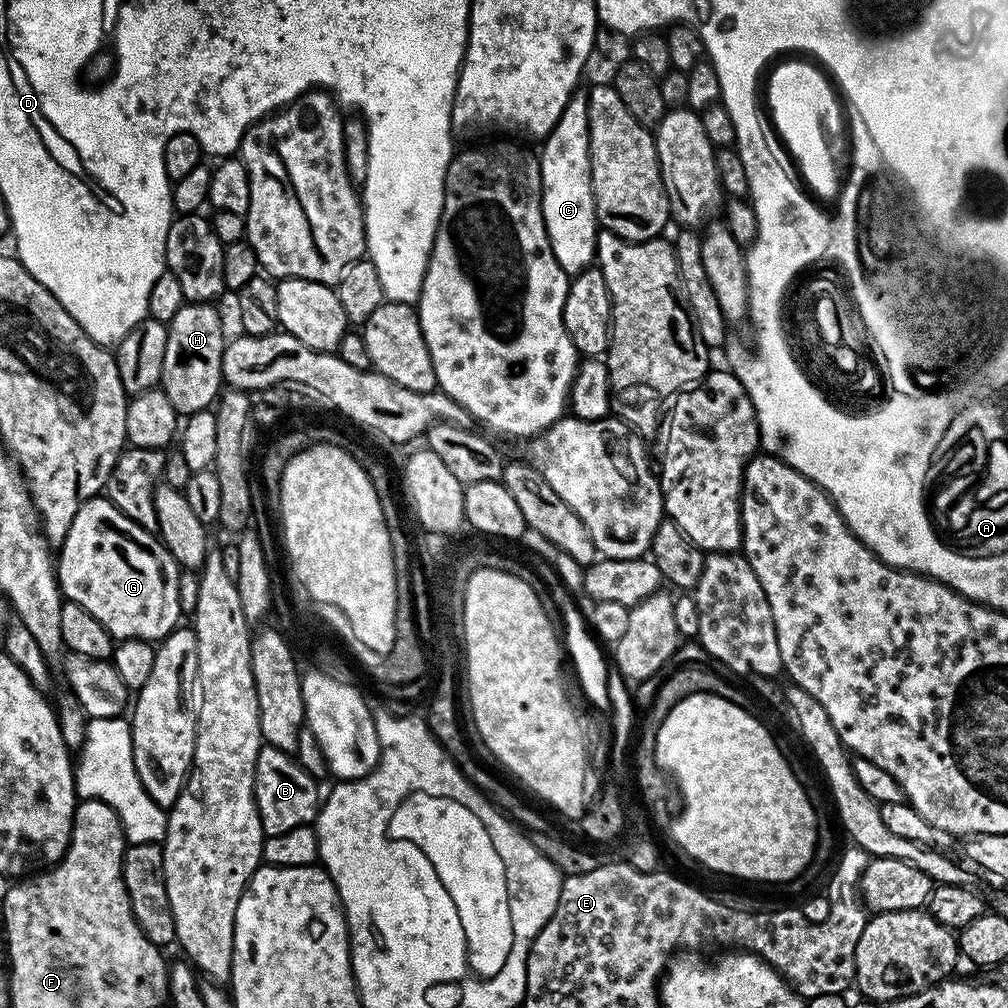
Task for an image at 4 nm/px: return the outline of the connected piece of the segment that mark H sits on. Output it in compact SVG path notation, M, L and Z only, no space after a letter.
M185 303L178 314L168 321L166 358L162 366L159 387L170 398L170 406L181 417L187 418L196 412L211 409L222 392L222 354L226 343L220 316L211 303Z

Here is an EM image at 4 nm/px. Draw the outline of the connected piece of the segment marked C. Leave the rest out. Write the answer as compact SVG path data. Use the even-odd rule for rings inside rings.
M573 94L566 110L562 110L562 118L554 126L554 130L543 137L544 149L539 149L540 161L540 205L544 215L544 225L548 231L548 240L552 243L554 258L558 258L558 266L569 274L583 272L596 260L596 203L592 197L592 163L588 157L588 98L584 94Z

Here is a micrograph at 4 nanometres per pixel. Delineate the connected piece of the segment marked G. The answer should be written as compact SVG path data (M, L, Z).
M106 498L83 501L74 514L64 543L58 548L58 583L61 593L71 603L82 606L117 641L147 640L159 642L170 635L181 623L180 590L181 569L163 543L152 536L143 524L135 524L122 510L118 510Z

